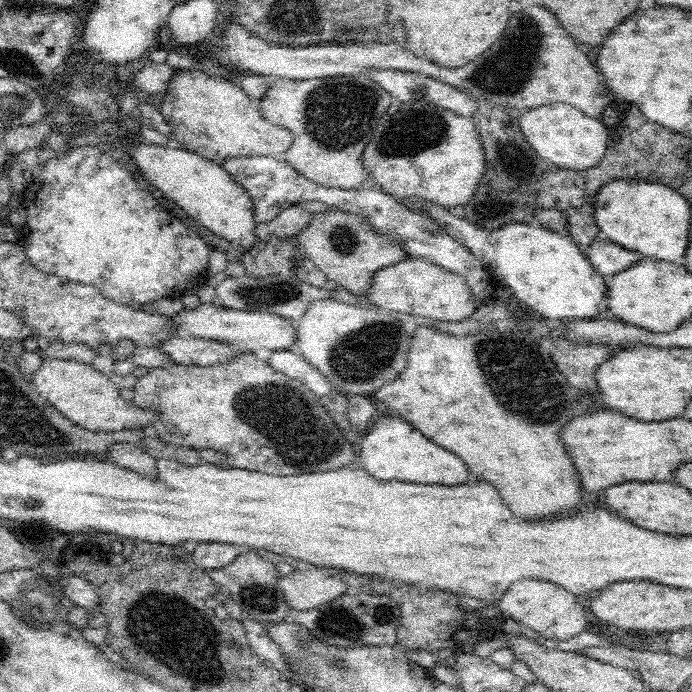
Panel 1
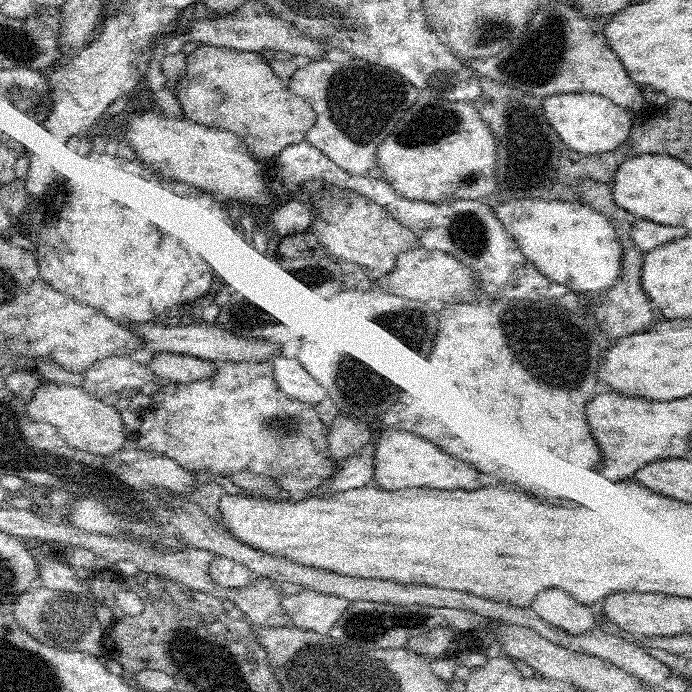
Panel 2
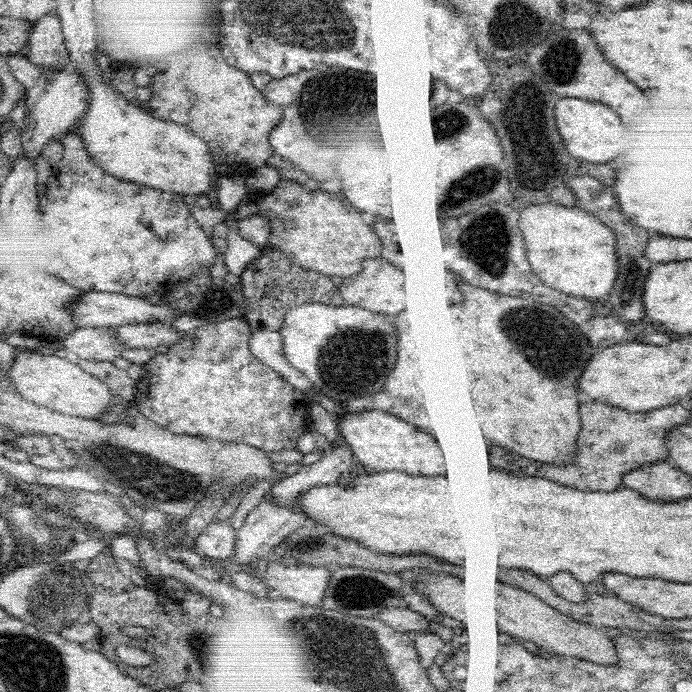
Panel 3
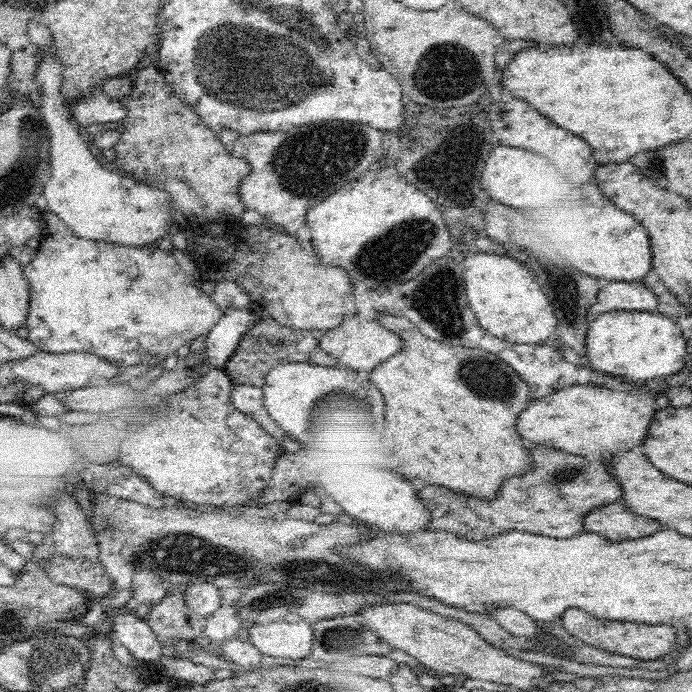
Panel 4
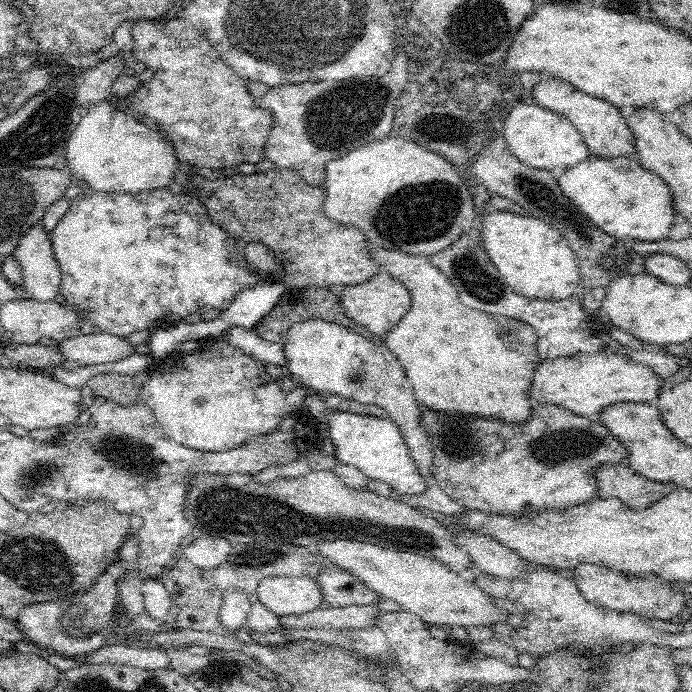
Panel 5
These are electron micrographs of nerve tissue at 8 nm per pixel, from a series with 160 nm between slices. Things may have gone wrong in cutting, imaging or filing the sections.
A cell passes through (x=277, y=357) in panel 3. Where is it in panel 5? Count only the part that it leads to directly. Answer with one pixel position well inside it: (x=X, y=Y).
(x=246, y=339)

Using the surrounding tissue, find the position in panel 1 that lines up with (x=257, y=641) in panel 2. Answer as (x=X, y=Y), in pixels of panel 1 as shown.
(x=237, y=620)

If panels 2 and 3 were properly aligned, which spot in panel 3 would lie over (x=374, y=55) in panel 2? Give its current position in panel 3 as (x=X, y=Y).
(x=352, y=58)

